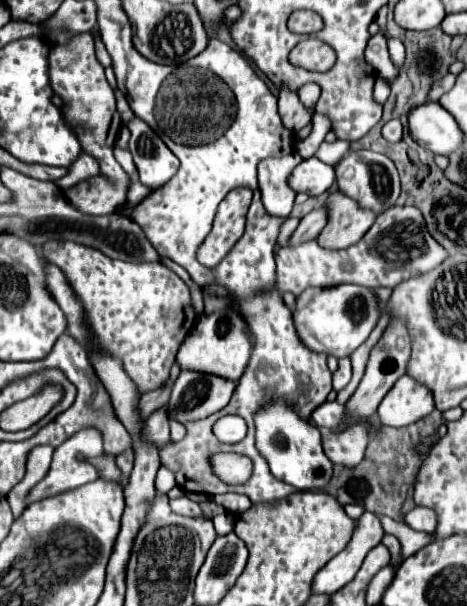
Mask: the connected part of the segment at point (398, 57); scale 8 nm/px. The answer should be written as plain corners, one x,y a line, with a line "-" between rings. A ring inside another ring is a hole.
389,38
387,42
389,42
389,54
391,54
393,64
401,68
403,60
405,60
405,46
403,46
403,42
397,40
397,38

